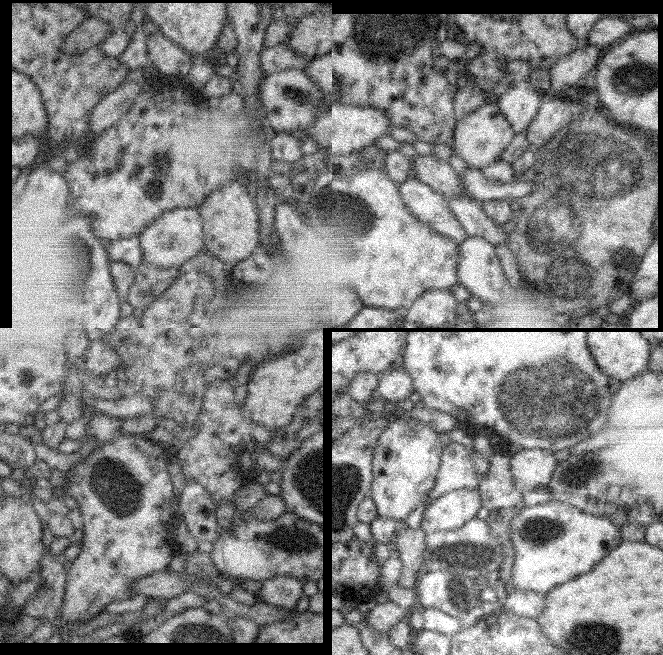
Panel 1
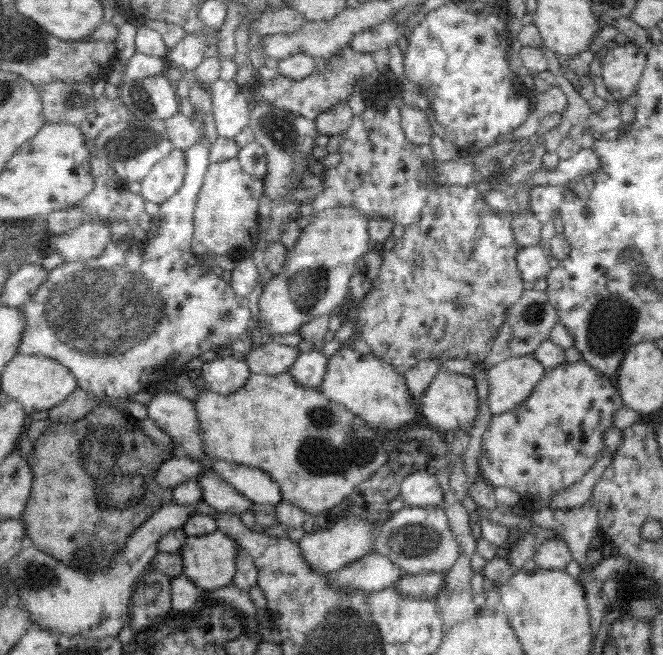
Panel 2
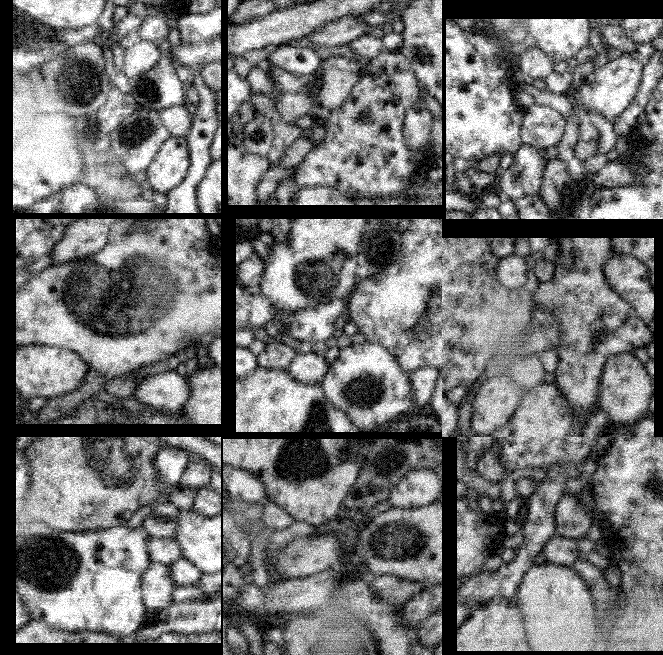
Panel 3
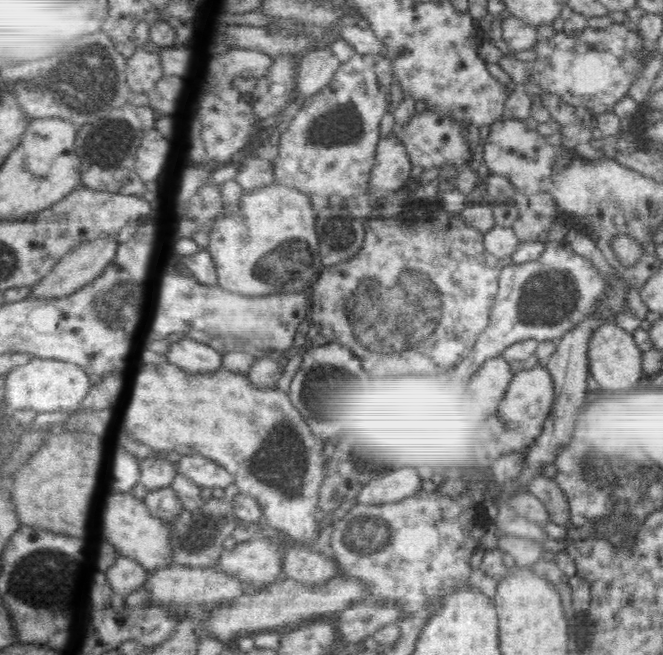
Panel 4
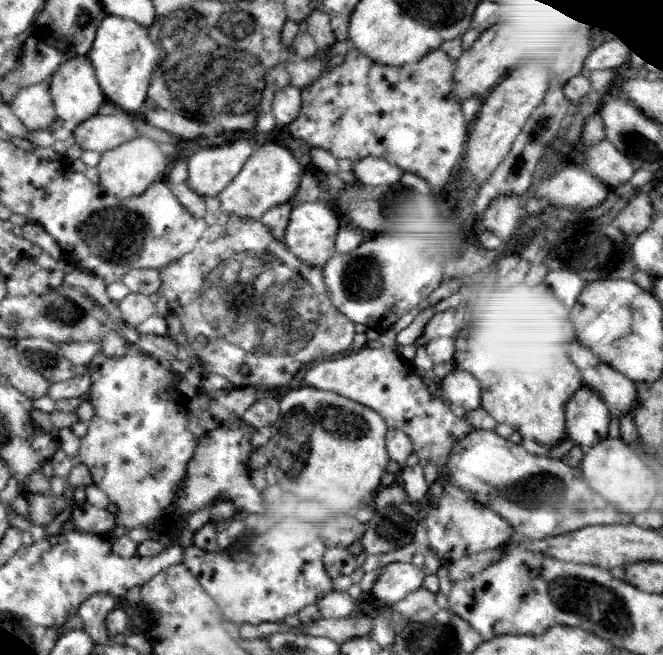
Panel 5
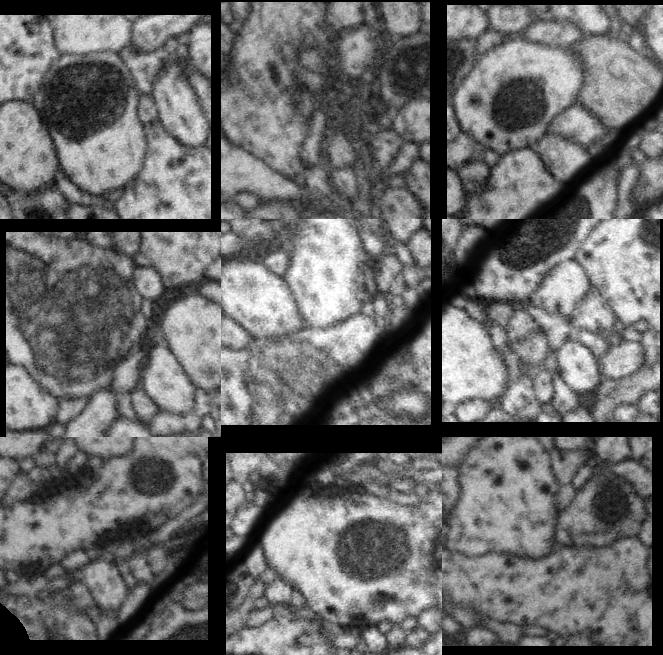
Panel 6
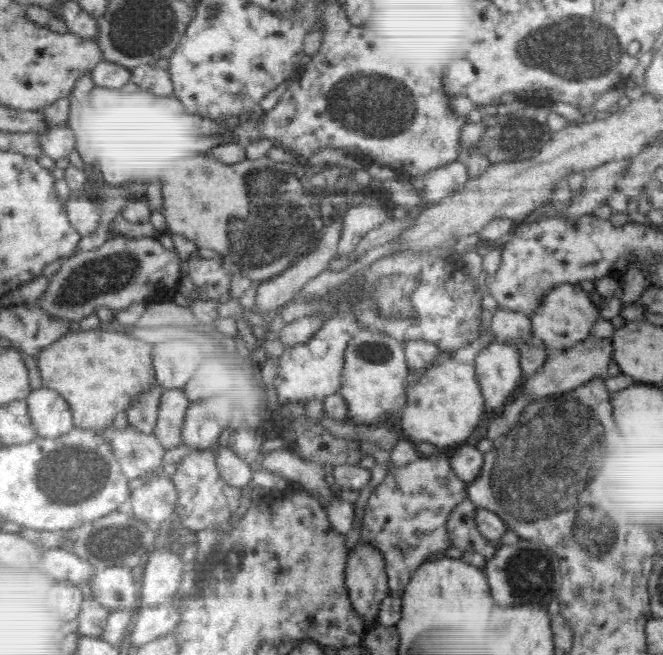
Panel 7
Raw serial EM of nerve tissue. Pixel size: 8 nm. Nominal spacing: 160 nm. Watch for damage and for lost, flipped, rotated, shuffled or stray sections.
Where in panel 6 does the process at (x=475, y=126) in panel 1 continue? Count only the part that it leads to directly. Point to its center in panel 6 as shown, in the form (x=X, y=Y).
(x=508, y=99)

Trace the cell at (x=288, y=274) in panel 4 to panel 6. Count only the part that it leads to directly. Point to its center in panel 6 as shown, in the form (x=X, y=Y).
(x=403, y=358)

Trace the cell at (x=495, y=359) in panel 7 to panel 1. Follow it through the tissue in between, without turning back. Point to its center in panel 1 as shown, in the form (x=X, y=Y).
(x=163, y=154)

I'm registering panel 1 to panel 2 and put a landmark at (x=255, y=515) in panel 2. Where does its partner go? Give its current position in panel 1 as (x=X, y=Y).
(x=444, y=176)

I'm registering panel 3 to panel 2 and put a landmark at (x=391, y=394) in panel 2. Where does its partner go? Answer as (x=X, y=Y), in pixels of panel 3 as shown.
(x=406, y=389)

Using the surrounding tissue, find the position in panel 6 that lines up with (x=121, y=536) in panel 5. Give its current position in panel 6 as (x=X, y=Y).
(x=405, y=619)

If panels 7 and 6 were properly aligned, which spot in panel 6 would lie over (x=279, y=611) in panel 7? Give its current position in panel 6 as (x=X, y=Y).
(x=255, y=59)

